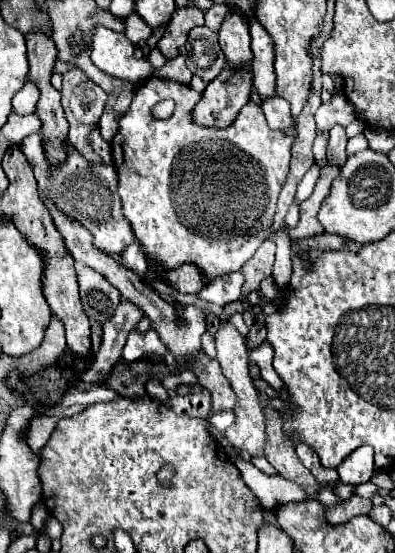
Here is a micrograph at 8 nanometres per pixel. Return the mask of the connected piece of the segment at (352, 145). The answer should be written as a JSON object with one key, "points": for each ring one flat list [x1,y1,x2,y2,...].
{"points":[[363,134,353,136,353,138,349,138,349,142,347,142,347,154,349,154,349,156,355,154,355,152,359,152,359,150,365,150,365,148,367,148,367,138,365,138]]}

